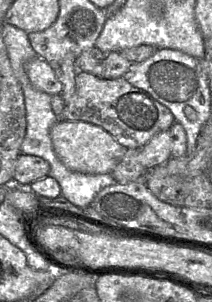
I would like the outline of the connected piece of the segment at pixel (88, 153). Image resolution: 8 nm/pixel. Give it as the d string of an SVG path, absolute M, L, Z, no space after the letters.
M58 120L50 129L50 137L61 162L82 174L111 174L127 151L102 127L83 121Z

